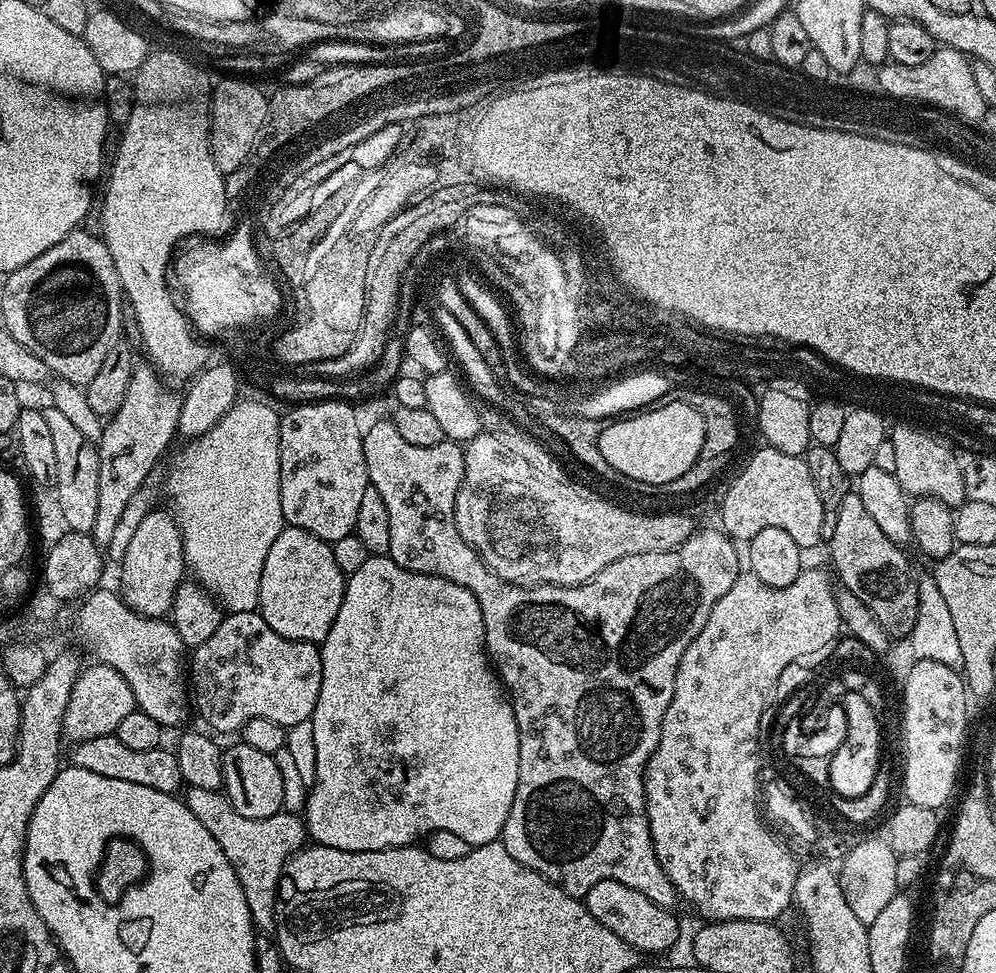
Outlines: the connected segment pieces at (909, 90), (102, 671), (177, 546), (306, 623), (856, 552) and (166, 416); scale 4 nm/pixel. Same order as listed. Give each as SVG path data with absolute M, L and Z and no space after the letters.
M937 47L929 60L922 66L902 66L895 62L881 64L880 80L884 80L884 88L888 92L896 92L896 96L920 96L920 100L932 100L935 104L948 104L950 110L964 112L966 118L980 116L980 90L978 82L974 82L972 60L958 50Z
M99 662L81 667L78 678L74 682L74 690L70 690L70 703L64 711L64 736L72 742L102 738L115 734L118 725L126 714L137 711L134 690L118 670Z
M148 511L146 518L138 522L138 530L134 530L123 558L118 561L118 591L139 616L167 617L172 611L174 594L186 576L180 526L175 516L164 512Z
M284 527L274 538L262 566L260 617L282 638L319 645L330 634L338 606L342 606L346 573L334 562L331 543L301 528Z
M854 490L842 498L842 506L838 506L838 526L834 526L834 534L830 537L832 544L832 564L836 567L835 575L845 589L856 595L866 606L870 606L874 618L882 622L889 637L908 638L914 630L915 619L918 618L917 577L904 557L905 549L901 545L890 542L886 534L875 524L874 518L866 511L862 498Z
M133 367L122 406L107 417L98 445L98 511L90 534L101 546L108 545L126 506L130 506L130 498L142 491L148 475L155 470L156 463L163 458L172 439L178 436L181 397L172 393L175 391L165 383L155 367L147 367Z

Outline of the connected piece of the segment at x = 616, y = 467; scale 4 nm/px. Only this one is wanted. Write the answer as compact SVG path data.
M669 399L647 410L637 411L635 414L628 414L605 423L597 437L597 448L613 473L621 472L626 479L637 480L638 483L649 484L649 486L664 484L681 477L686 470L694 466L696 460L701 458L703 424L702 416L693 405Z

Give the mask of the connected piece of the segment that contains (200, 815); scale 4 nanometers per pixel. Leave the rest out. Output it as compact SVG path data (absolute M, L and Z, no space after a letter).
M188 788L185 793L182 799L188 805L190 814L194 814L194 818L198 818L198 822L202 822L210 834L214 834L214 842L218 842L218 846L222 846L222 854L226 854L226 862L234 866L242 894L246 894L246 906L250 910L252 923L260 930L275 929L276 888L284 872L284 863L305 847L303 819L283 810L270 818L242 818L223 791Z

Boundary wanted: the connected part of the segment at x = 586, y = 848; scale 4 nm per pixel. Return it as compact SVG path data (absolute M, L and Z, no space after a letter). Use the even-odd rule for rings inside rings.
M391 419L376 420L372 425L365 427L362 432L364 438L364 453L366 454L366 470L368 471L368 483L374 489L378 490L378 494L382 494L382 502L386 502L386 511L390 514L390 550L388 555L391 556L394 562L398 562L398 566L402 566L411 572L418 574L426 574L427 576L437 576L438 578L446 578L450 582L458 582L458 586L466 586L466 590L470 590L470 594L474 594L474 598L478 598L478 606L482 606L482 618L484 619L484 643L488 650L488 655L499 675L500 683L504 685L511 701L512 709L516 715L518 722L518 734L520 735L520 765L518 766L518 790L514 794L514 802L510 806L510 814L506 818L506 826L502 833L502 843L506 846L506 850L510 850L510 858L514 858L522 866L526 866L530 870L534 870L538 874L542 874L552 884L559 886L563 892L582 898L590 890L590 886L595 886L598 882L606 882L613 880L614 882L622 882L622 886L630 886L634 890L638 890L638 894L646 894L646 898L650 898L650 902L654 902L658 906L669 910L675 909L678 904L676 888L668 881L666 874L662 870L662 866L658 862L658 858L654 854L654 842L650 838L650 826L648 825L648 815L644 809L644 768L648 765L649 758L654 754L654 750L658 746L658 738L662 734L662 718L666 714L666 706L670 706L670 698L674 698L674 678L678 674L678 662L682 662L682 654L686 654L686 646L690 646L690 642L694 642L694 638L698 638L698 634L702 630L702 626L706 626L706 620L710 618L710 612L714 610L714 606L724 594L726 590L730 590L730 586L734 586L734 582L742 574L742 556L736 553L737 545L734 543L731 536L723 531L717 530L715 527L704 528L693 531L690 538L686 538L686 542L682 542L682 546L678 546L674 550L666 550L665 552L655 552L654 554L630 554L626 558L618 558L618 562L610 562L610 566L606 566L606 570L602 570L599 576L593 580L587 580L585 584L575 584L567 588L566 586L554 586L553 584L539 584L533 588L523 588L521 584L511 584L502 578L498 578L484 564L484 559L468 545L462 538L462 534L458 534L458 526L454 522L454 506L456 505L456 495L462 486L462 474L464 473L464 448L459 443L453 442L447 438L438 446L410 446L410 442L404 441L398 434L398 430L392 425Z

